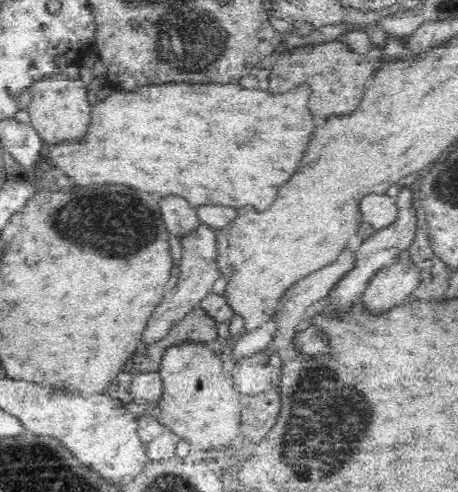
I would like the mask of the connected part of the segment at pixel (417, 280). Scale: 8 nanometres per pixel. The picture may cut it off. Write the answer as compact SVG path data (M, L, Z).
M408 248L400 250L394 262L376 270L370 278L361 300L370 311L391 310L392 306L404 302L422 284L422 273Z

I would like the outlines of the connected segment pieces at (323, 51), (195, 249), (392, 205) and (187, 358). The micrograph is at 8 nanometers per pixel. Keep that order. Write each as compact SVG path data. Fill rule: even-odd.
M338 39L336 41L309 45L308 47L290 50L273 63L269 76L269 92L287 92L290 88L305 82L312 86L310 110L316 116L332 116L332 114L350 114L362 102L366 84L375 76L377 62L372 62L366 53L352 51Z
M203 224L192 226L181 239L181 264L179 278L174 289L168 291L157 310L149 318L143 334L143 342L152 342L154 338L162 338L166 334L170 322L174 318L182 318L188 311L192 311L201 300L213 290L213 283L221 275L216 267L216 233L214 229Z
M368 194L359 202L363 221L375 230L385 229L398 218L396 199L384 194Z
M182 345L173 346L166 351L159 370L164 385L162 398L158 401L161 410L160 421L165 424L166 429L177 434L180 440L187 442L190 446L188 454L194 452L198 458L202 458L206 462L206 468L212 470L214 474L216 470L214 470L214 464L210 462L212 450L218 450L218 452L224 452L224 448L228 450L232 440L236 440L238 432L241 432L242 407L239 401L241 393L234 388L230 372L222 366L224 364L218 357L216 349L210 345Z

